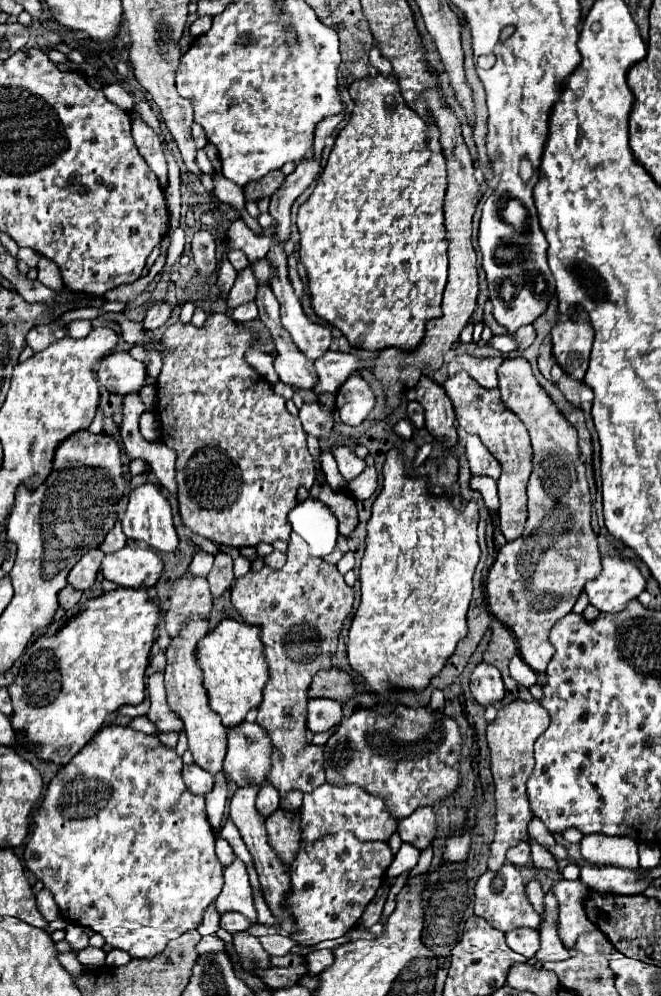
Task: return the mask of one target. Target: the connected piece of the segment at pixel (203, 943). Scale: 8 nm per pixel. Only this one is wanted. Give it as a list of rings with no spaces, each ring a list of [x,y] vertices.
[[[210,934],[210,936],[200,938],[196,950],[198,950],[198,954],[206,954],[206,952],[220,952],[220,950],[226,950],[226,948],[224,948],[224,942],[216,934]]]

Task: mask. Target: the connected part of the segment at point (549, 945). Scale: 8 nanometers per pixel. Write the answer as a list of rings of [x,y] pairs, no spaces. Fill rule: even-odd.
[[[552,890],[544,898],[544,918],[542,918],[540,932],[542,932],[542,946],[536,954],[538,962],[564,960],[570,956],[570,950],[564,948],[564,944],[560,942],[560,938],[556,934],[556,898],[554,898]]]

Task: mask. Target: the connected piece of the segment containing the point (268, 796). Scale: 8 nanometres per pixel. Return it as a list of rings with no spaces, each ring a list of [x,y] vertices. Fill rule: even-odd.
[[[270,784],[262,786],[260,792],[258,792],[258,798],[256,798],[256,810],[268,818],[272,812],[276,812],[280,806],[280,796],[278,796],[278,790]]]

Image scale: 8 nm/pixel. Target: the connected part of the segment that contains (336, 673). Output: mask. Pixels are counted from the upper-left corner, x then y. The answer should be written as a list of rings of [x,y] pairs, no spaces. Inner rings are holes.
[[[336,668],[318,672],[308,690],[308,698],[340,698],[342,702],[348,702],[356,696],[352,678],[344,670]]]

